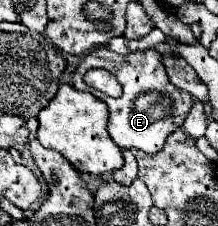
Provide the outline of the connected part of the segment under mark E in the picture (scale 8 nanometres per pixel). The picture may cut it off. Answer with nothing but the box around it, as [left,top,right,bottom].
[72,46,194,154]

